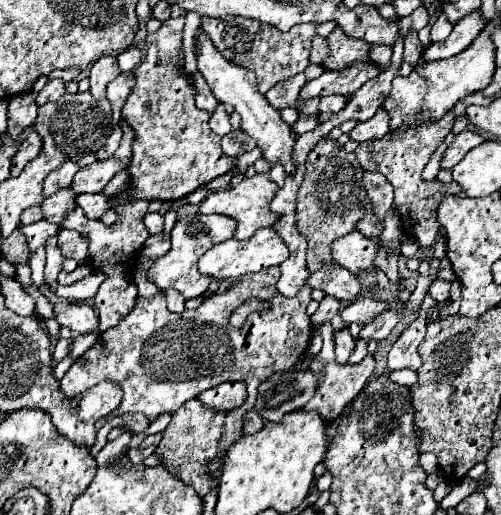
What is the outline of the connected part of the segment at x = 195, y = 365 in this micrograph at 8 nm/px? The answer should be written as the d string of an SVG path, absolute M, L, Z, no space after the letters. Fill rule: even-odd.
M280 267L242 275L228 291L204 299L200 309L184 311L182 315L166 309L162 293L150 299L136 299L130 315L124 317L118 327L108 329L102 339L98 339L82 357L78 357L78 361L60 381L60 389L68 397L76 397L98 381L110 379L122 385L124 399L108 417L146 413L148 419L154 421L162 413L174 413L186 401L197 398L207 389L226 382L244 381L248 397L242 406L229 411L224 421L218 447L218 451L224 455L226 449L244 435L244 415L254 407L256 387L276 371L294 371L298 359L302 359L302 355L308 351L314 327L306 307L312 299L312 289L302 287L298 295L284 297L276 289L278 277ZM254 297L268 301L268 309L250 313L240 331L232 329L228 319L234 309Z

